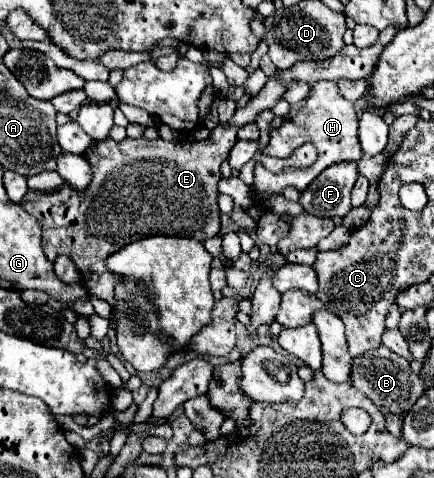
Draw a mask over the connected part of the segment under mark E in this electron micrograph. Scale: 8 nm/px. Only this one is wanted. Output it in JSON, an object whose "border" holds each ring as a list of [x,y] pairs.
{"border":[[[389,26],[385,30],[381,30],[377,44],[369,46],[369,48],[357,48],[357,46],[345,46],[337,56],[323,60],[323,62],[301,62],[295,64],[293,68],[289,68],[289,72],[279,72],[279,76],[271,76],[265,86],[259,90],[257,96],[249,98],[249,102],[245,106],[239,106],[235,116],[225,122],[219,124],[215,130],[211,130],[211,136],[207,140],[183,140],[183,142],[167,142],[167,140],[147,140],[147,138],[125,138],[123,142],[115,142],[111,138],[93,142],[93,148],[89,148],[89,152],[85,152],[83,156],[89,160],[91,168],[93,168],[93,180],[85,190],[75,190],[73,186],[69,186],[67,182],[59,188],[59,190],[51,190],[51,192],[35,192],[29,190],[25,194],[25,200],[21,202],[21,206],[25,208],[25,212],[29,212],[31,216],[37,218],[37,222],[41,224],[43,230],[43,240],[41,246],[47,252],[49,260],[55,262],[55,258],[59,254],[69,256],[77,270],[81,272],[81,284],[87,288],[89,296],[101,298],[109,304],[115,304],[115,288],[117,284],[121,284],[121,276],[117,276],[115,272],[109,272],[105,268],[105,258],[109,258],[109,254],[125,248],[131,242],[137,242],[145,236],[155,236],[155,234],[169,234],[169,236],[191,236],[197,238],[199,242],[215,236],[221,230],[219,224],[219,208],[217,208],[217,182],[221,180],[221,162],[229,156],[229,150],[235,144],[235,136],[237,130],[247,124],[247,122],[255,122],[257,114],[263,110],[271,110],[283,96],[285,96],[285,88],[293,82],[293,80],[303,80],[309,86],[313,86],[317,80],[361,80],[361,78],[369,78],[371,72],[377,66],[377,60],[383,52],[383,48],[393,40],[393,36],[399,32],[397,26]]]}

